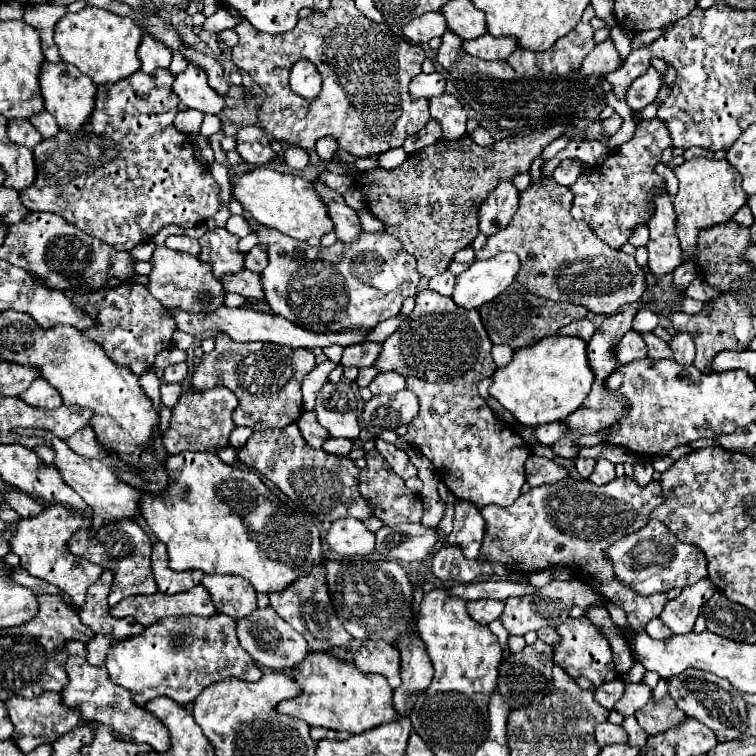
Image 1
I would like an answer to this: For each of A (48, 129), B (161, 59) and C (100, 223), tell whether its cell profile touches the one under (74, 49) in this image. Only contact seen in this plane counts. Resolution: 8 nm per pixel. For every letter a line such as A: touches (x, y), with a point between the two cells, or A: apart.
A: apart
B: touches (137, 52)
C: touches (119, 80)

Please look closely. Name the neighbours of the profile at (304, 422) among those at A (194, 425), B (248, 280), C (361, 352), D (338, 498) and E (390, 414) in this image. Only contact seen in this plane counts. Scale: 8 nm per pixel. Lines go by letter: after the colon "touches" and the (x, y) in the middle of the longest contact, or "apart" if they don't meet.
A: apart
B: apart
C: apart
D: touches (305, 439)
E: apart

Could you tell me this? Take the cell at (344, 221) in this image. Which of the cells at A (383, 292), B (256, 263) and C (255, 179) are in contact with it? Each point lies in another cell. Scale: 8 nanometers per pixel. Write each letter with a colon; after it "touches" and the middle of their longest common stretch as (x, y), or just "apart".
A: touches (351, 242)
B: apart
C: touches (325, 203)

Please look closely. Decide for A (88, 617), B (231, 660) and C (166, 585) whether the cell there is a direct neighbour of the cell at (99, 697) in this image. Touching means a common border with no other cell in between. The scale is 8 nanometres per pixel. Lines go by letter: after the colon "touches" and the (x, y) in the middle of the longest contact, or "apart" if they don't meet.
A: touches (87, 658)
B: touches (123, 687)
C: apart

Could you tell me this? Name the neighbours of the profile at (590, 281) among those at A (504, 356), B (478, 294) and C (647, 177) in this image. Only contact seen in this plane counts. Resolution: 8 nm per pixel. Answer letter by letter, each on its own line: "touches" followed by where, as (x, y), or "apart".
A: apart
B: touches (504, 251)
C: touches (587, 224)

